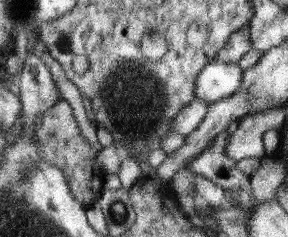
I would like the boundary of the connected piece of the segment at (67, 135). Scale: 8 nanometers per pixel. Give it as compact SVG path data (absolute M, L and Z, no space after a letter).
M58 100L48 112L42 114L42 120L40 120L40 126L36 126L34 138L40 146L40 156L44 158L42 162L56 166L60 172L64 172L66 182L68 182L72 194L76 196L76 200L80 200L84 204L94 204L92 200L102 186L104 172L100 170L100 166L96 166L96 162L94 162L96 152L80 134L78 122L76 122L70 106L66 104L66 100Z

